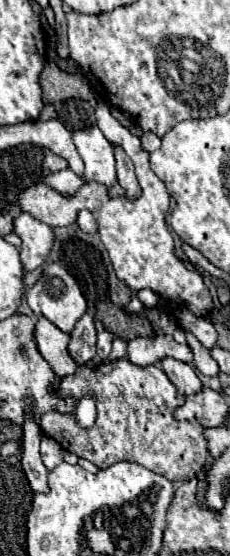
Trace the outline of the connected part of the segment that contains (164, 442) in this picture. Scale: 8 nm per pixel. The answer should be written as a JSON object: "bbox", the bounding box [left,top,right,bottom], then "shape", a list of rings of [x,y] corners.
{"bbox":[41,359,209,483],"shape":[[[127,359],[105,363],[95,371],[81,365],[77,373],[61,379],[57,391],[59,395],[73,395],[75,399],[93,395],[97,399],[97,421],[91,429],[81,429],[73,415],[51,411],[41,417],[41,431],[47,437],[53,437],[65,451],[93,461],[99,469],[107,469],[119,461],[131,461],[173,483],[183,483],[197,475],[207,463],[209,453],[203,425],[197,419],[175,419],[173,413],[185,403],[185,397],[179,395],[163,369],[155,365],[135,367],[133,363],[127,363]]]}

